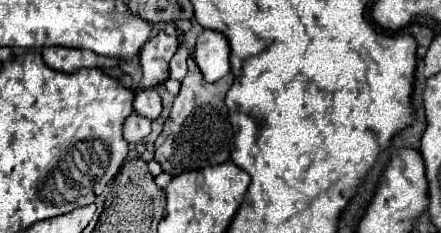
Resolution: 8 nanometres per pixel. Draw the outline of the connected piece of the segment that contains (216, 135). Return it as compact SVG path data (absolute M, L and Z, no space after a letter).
M188 57L188 69L190 71L182 81L172 113L164 123L164 131L154 145L154 159L162 165L162 171L172 177L184 171L226 163L230 159L230 149L234 143L234 127L230 123L228 107L224 103L224 97L232 87L232 73L228 73L216 83L206 83L194 57Z

